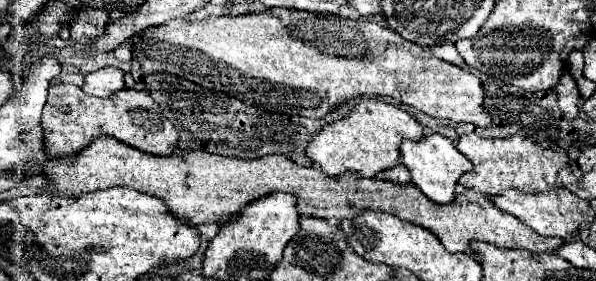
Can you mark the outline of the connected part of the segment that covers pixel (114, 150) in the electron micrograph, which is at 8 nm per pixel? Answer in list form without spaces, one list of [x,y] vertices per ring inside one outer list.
[[[102,134],[96,138],[96,142],[92,142],[92,146],[84,146],[84,150],[80,150],[72,162],[48,158],[48,162],[44,162],[44,170],[38,176],[46,180],[46,194],[78,196],[112,186],[130,186],[142,194],[160,196],[172,214],[176,214],[176,218],[182,222],[192,222],[194,226],[210,220],[220,224],[236,216],[248,202],[260,196],[272,192],[290,192],[298,196],[300,214],[310,214],[326,220],[346,220],[354,218],[366,208],[384,210],[434,232],[450,252],[468,252],[470,240],[490,242],[498,248],[530,250],[532,254],[556,254],[558,248],[566,244],[562,238],[540,238],[540,234],[528,230],[528,226],[524,226],[516,216],[498,210],[490,198],[478,190],[464,190],[462,194],[456,194],[448,206],[438,206],[414,184],[364,178],[352,172],[332,178],[318,168],[300,166],[282,154],[246,160],[214,156],[204,150],[182,150],[170,156],[158,156],[144,154],[142,150],[124,146],[124,142],[116,142],[116,138]]]

